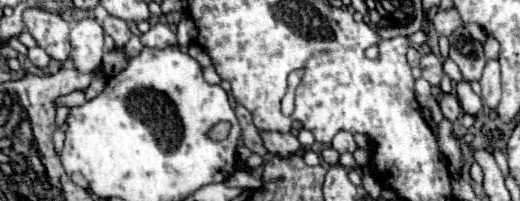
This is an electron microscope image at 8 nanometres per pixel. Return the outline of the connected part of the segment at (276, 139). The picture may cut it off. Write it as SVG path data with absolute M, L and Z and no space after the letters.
M260 132L260 134L264 140L264 146L274 156L284 158L284 156L292 156L302 150L302 144L298 142L294 134L282 134L282 132Z

